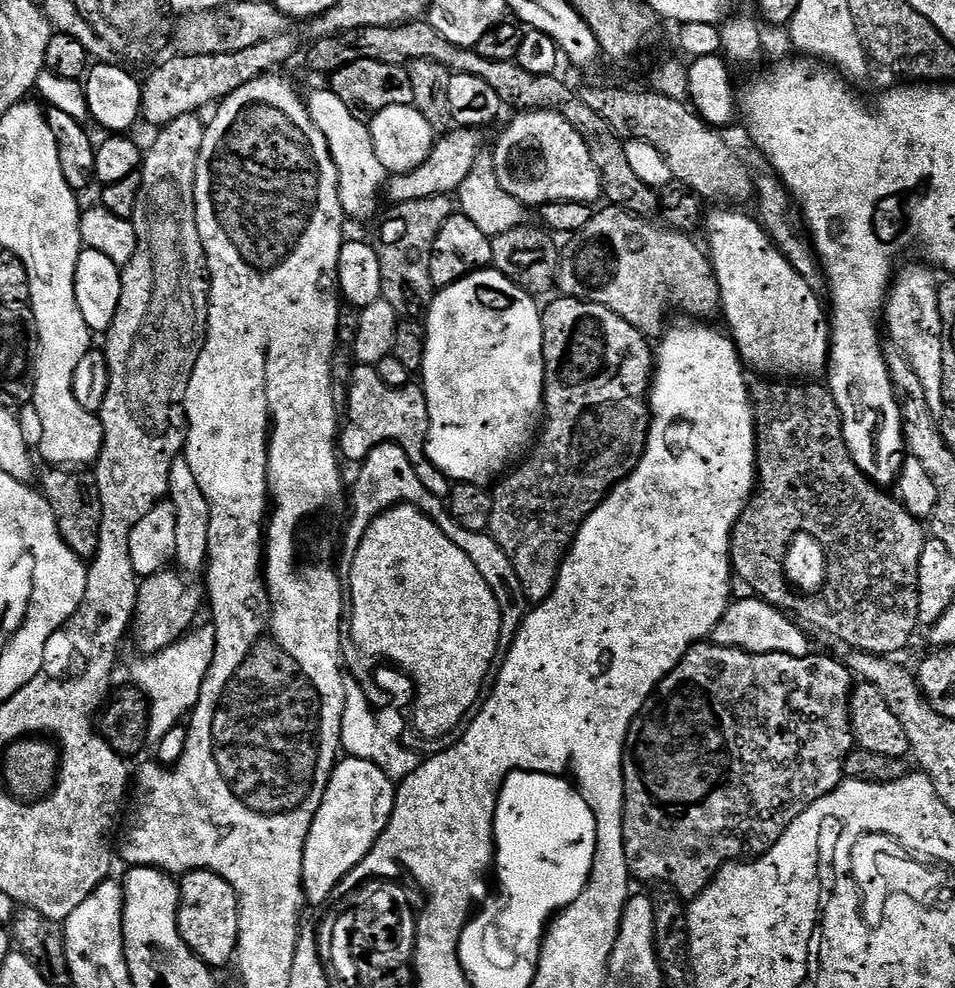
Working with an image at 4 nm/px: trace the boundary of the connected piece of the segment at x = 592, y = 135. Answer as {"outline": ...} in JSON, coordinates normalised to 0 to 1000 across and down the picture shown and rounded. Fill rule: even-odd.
{"outline":[[[443,19],[434,20],[430,24],[414,24],[413,26],[383,26],[375,30],[359,32],[353,36],[342,36],[336,40],[326,41],[321,46],[323,65],[331,73],[347,75],[366,67],[371,63],[386,61],[387,63],[404,63],[405,65],[427,66],[430,61],[453,61],[467,67],[474,75],[496,75],[496,79],[505,79],[521,95],[525,106],[532,105],[536,111],[569,111],[583,113],[597,128],[601,128],[609,136],[614,144],[614,152],[618,152],[618,160],[622,168],[626,168],[630,198],[638,207],[661,215],[664,219],[683,221],[690,216],[691,200],[688,191],[676,188],[672,180],[664,176],[660,164],[655,164],[654,143],[650,142],[643,132],[606,96],[603,97],[585,81],[585,76],[555,75],[555,71],[547,71],[539,61],[510,61],[501,55],[497,49],[481,49],[475,43],[467,43],[454,26]]]}

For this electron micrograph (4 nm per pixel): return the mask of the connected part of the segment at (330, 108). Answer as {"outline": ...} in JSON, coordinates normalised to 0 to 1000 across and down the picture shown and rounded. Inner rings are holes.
{"outline":[[[347,91],[321,94],[320,104],[333,132],[340,135],[346,132],[343,151],[356,177],[356,199],[361,220],[369,222],[370,219],[373,223],[387,222],[394,215],[390,201],[393,200],[397,190],[399,193],[403,189],[408,175],[400,168],[400,164],[396,164],[396,156],[392,156],[392,144],[385,126],[377,122],[373,118],[376,116]]]}

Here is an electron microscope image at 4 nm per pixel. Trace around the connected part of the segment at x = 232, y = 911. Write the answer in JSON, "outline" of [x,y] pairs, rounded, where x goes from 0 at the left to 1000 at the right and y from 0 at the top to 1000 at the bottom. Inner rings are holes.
{"outline":[[[206,881],[192,884],[186,895],[188,923],[184,932],[188,948],[223,982],[244,975],[247,955],[251,952],[251,914],[247,902],[228,885]]]}

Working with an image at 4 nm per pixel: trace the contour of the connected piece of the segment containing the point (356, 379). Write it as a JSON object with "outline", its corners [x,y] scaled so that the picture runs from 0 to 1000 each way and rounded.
{"outline":[[[379,368],[370,371],[368,388],[363,392],[362,420],[364,426],[359,426],[358,436],[354,441],[354,456],[361,467],[373,466],[379,468],[397,449],[416,449],[425,455],[429,468],[436,473],[438,484],[441,485],[440,492],[448,497],[449,502],[468,503],[471,497],[471,487],[463,476],[459,476],[448,466],[446,450],[448,447],[448,408],[443,392],[439,388],[429,387],[423,393],[409,393],[396,383],[393,371],[388,368]]]}

